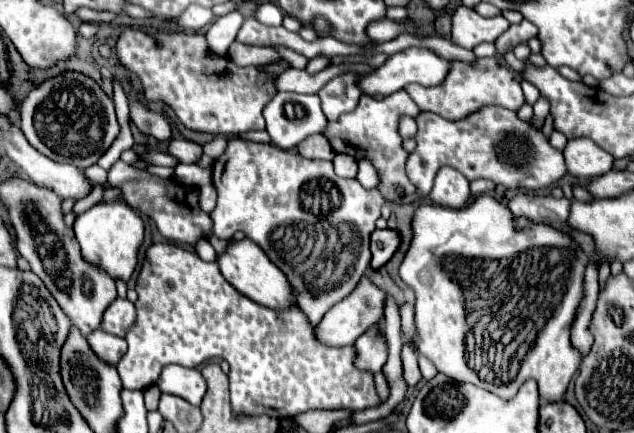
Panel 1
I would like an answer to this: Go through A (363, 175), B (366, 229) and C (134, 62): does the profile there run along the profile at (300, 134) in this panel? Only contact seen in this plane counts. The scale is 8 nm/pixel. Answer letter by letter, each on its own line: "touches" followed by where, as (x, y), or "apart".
A: apart
B: touches (281, 147)
C: touches (264, 108)

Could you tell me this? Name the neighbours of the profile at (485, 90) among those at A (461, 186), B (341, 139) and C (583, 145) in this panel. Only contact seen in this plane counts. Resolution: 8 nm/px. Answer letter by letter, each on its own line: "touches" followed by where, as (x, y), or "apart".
A: apart
B: touches (412, 99)
C: apart

